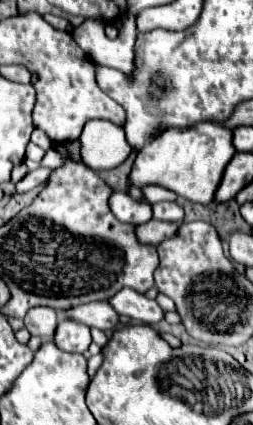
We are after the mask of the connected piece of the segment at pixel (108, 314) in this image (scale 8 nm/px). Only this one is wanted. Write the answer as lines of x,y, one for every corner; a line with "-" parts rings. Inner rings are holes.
93,301
93,303
85,303
81,307
71,307
69,311
63,311
63,315
67,319
85,323
87,327
97,327
101,331
113,329
119,321
119,315
107,301

